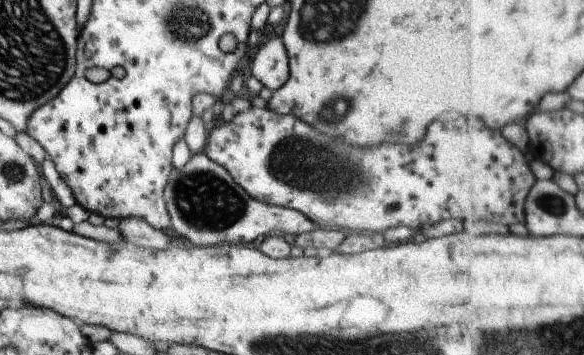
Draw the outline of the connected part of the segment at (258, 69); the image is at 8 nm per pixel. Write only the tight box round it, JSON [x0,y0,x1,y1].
[250,37,289,91]

